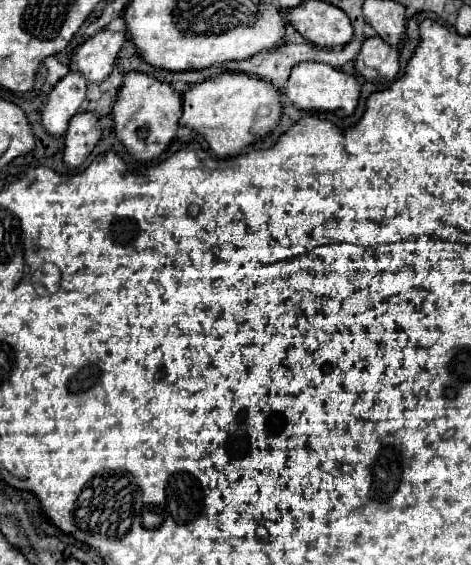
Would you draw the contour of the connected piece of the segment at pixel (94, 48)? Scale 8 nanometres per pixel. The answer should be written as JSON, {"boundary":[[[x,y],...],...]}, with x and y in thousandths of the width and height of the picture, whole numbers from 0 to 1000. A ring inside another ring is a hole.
{"boundary":[[[214,53],[210,60],[193,64],[155,99],[155,124],[168,124],[180,131],[180,138],[193,149],[219,145],[236,124],[240,113],[253,99],[257,81],[265,78],[270,60],[265,53],[257,57],[236,57],[236,53]]]}

